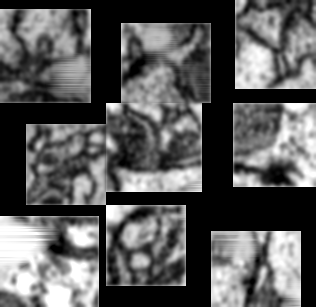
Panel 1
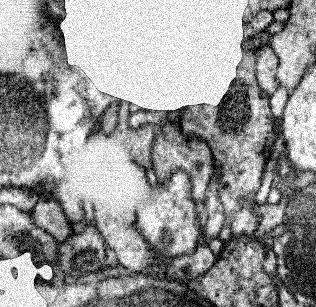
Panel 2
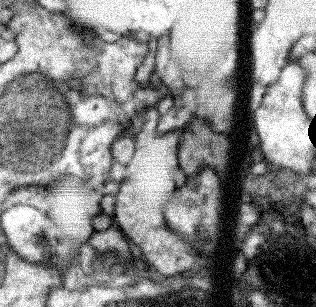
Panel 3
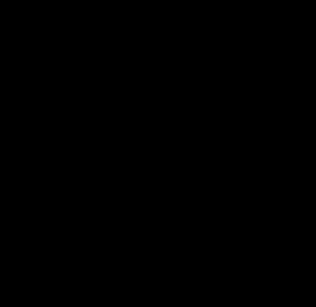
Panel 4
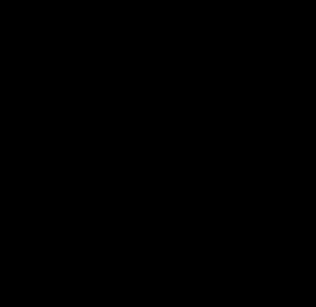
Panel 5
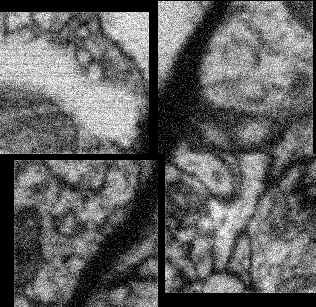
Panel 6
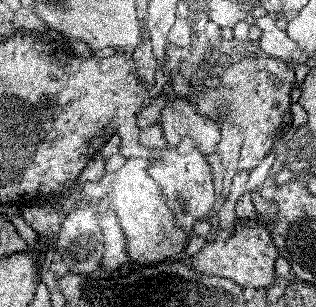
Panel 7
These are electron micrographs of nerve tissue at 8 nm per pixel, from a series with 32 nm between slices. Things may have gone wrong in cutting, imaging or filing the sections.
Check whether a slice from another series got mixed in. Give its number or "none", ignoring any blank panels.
6

